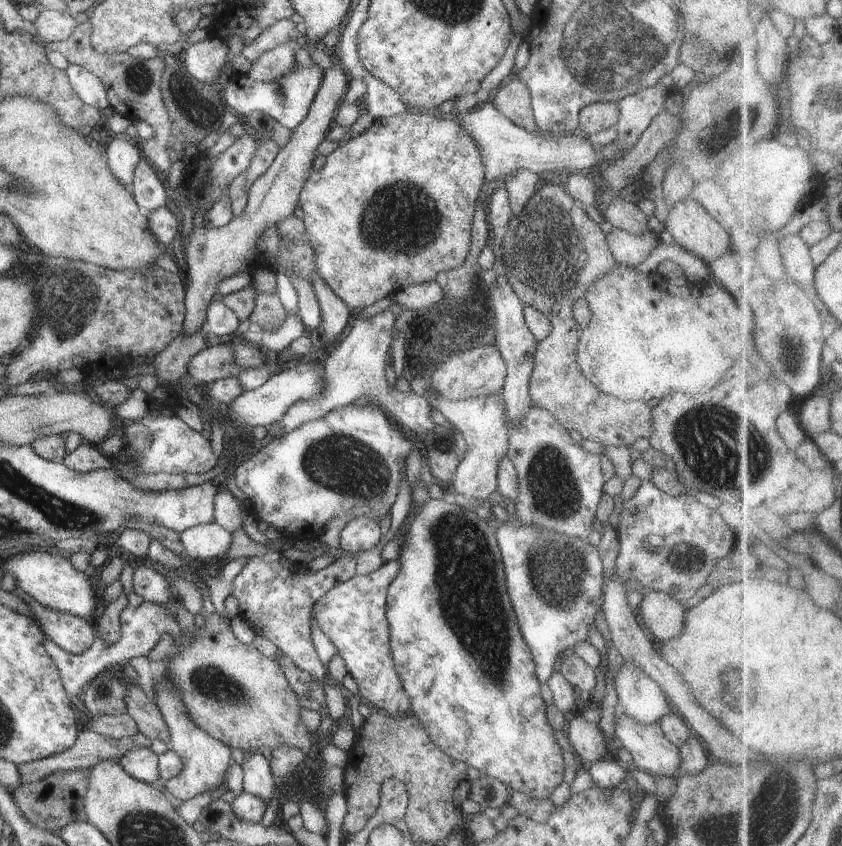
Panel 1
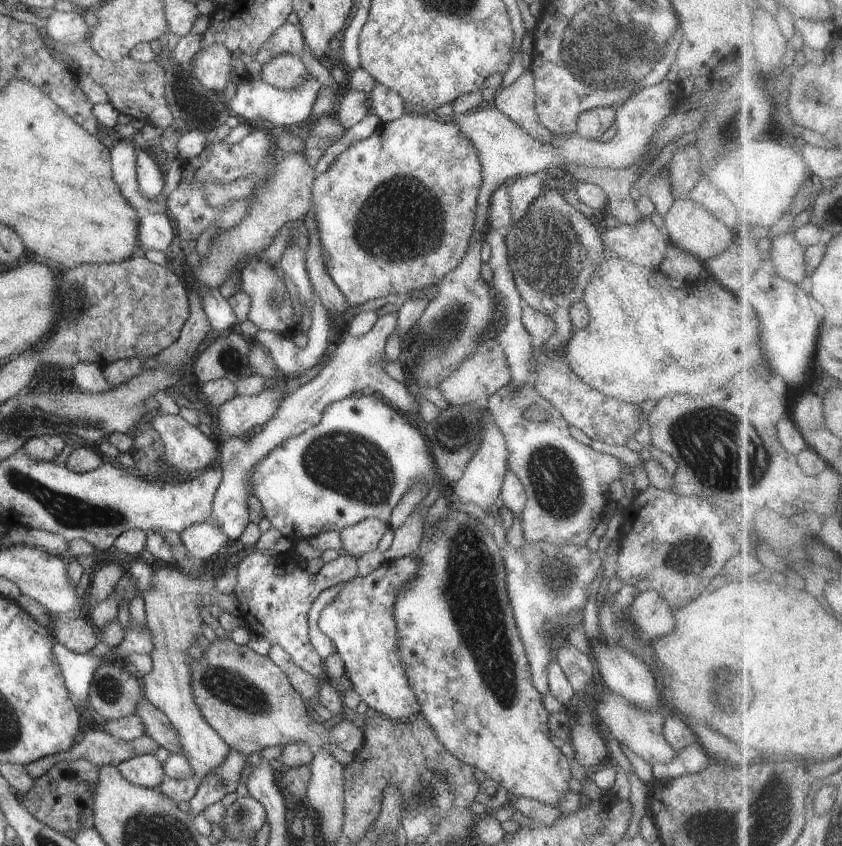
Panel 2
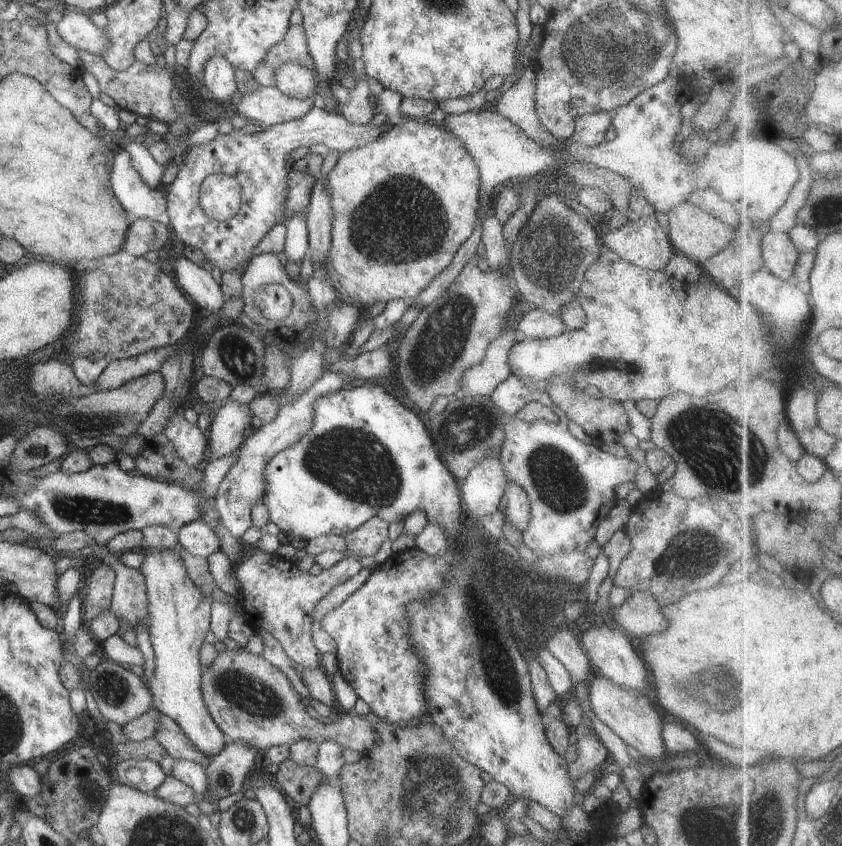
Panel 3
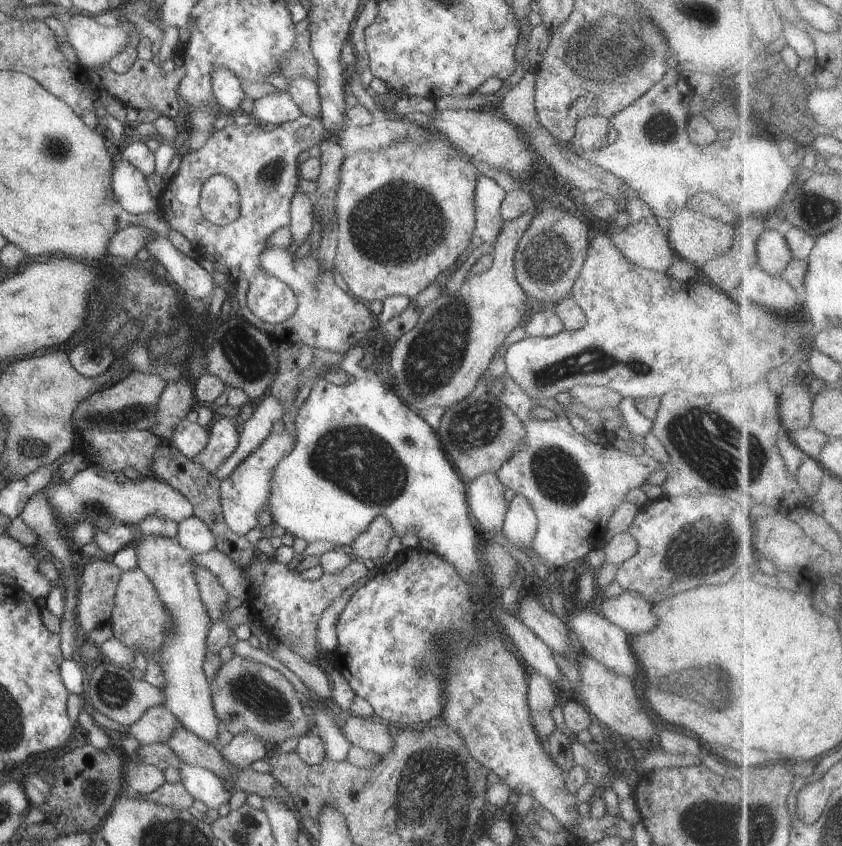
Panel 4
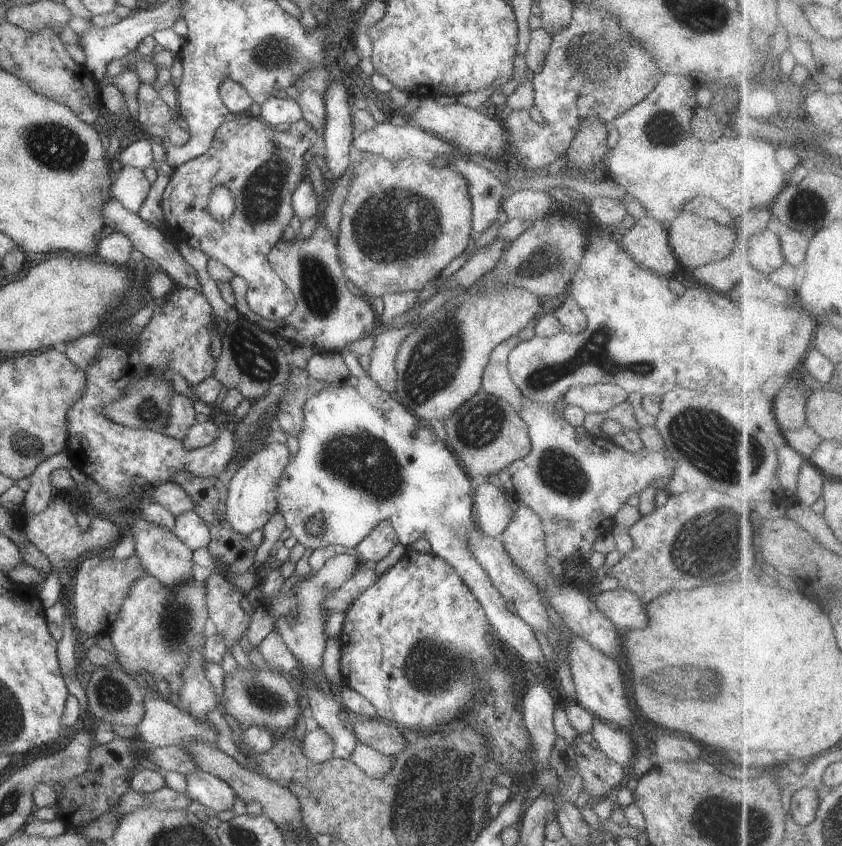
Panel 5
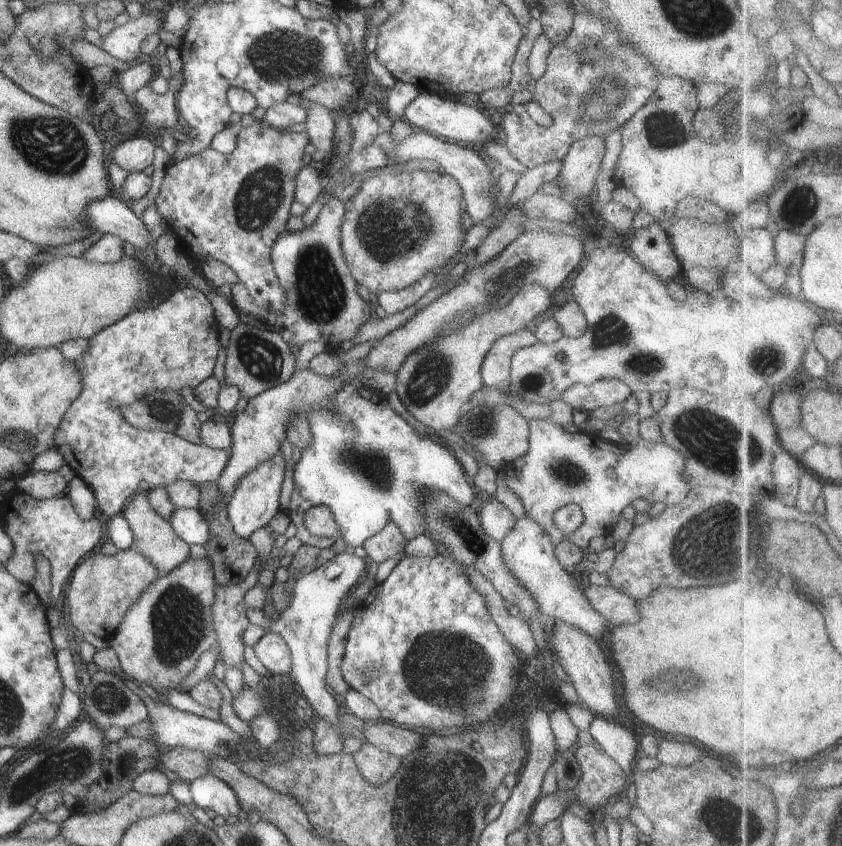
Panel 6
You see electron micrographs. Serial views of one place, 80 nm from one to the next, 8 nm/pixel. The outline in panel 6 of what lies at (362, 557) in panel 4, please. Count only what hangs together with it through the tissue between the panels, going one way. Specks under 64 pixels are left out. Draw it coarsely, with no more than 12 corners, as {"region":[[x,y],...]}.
{"region":[[388,523],[363,544],[366,561],[400,556],[408,544],[397,524]]}

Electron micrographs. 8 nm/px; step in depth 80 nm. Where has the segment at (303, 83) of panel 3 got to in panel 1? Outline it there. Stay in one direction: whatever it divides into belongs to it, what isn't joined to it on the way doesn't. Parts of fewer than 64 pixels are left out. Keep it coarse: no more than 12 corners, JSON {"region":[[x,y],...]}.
{"region":[[296,41],[280,43],[252,62],[246,75],[277,81],[297,64]]}

